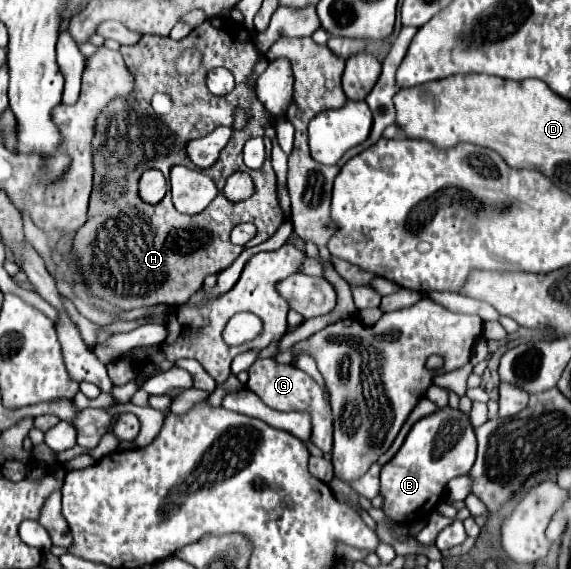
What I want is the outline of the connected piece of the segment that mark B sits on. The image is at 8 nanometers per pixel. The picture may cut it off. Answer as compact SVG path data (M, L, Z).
M445 405L443 409L419 419L409 431L399 453L381 469L383 511L401 525L415 521L421 509L423 517L431 515L443 499L447 483L459 475L467 475L473 467L475 451L475 429L467 413Z

